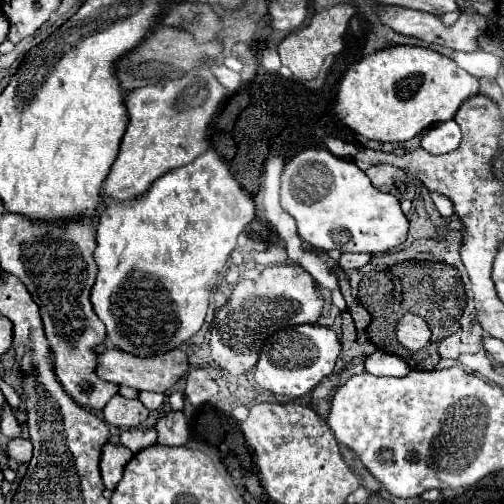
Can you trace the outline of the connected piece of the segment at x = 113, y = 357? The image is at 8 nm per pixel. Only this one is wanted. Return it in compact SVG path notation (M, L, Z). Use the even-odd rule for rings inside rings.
M113 348L99 354L99 366L97 366L99 378L107 382L117 382L117 384L131 386L135 390L153 390L153 392L167 392L181 376L185 376L187 370L189 370L187 354L179 348L173 352L161 354L157 358L133 358L131 354L125 354L123 350Z

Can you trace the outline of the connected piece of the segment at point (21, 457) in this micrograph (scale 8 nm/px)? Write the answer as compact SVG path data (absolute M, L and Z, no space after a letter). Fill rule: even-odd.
M13 438L7 446L9 458L19 460L19 462L29 462L31 454L33 454L33 444L29 438Z

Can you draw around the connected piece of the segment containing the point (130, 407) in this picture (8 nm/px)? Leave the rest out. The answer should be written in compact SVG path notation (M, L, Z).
M115 394L109 404L103 408L105 420L119 428L135 428L147 420L149 410L139 400L129 400L121 394Z

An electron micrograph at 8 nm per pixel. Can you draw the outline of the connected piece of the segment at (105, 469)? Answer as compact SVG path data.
M109 442L103 446L99 470L101 470L101 480L103 480L105 488L113 490L117 486L117 482L123 476L123 468L131 458L133 458L133 452L127 450L125 446L109 444Z

